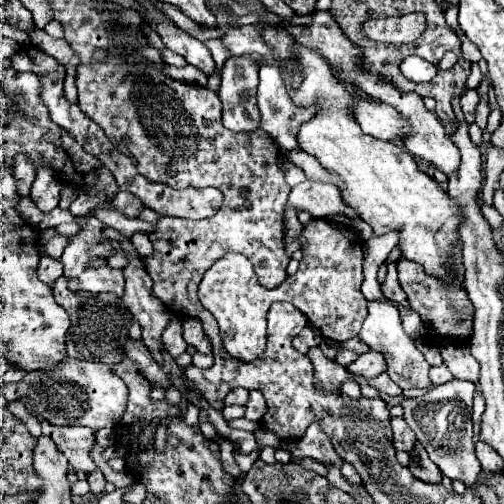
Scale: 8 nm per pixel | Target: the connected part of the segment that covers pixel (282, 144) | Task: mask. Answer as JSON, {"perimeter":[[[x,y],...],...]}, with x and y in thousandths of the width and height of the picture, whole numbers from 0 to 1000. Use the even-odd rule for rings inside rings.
{"perimeter":[[[518,131],[518,139],[514,139],[510,202],[514,202],[514,218],[518,218],[518,258],[550,282],[550,294],[558,302],[585,298],[585,294],[593,294],[593,286],[589,286],[589,250],[597,250],[597,242],[609,242],[625,226],[625,218],[613,218],[613,210],[601,210],[601,214],[585,210],[571,192],[563,161],[556,153],[556,139],[542,135],[552,133]]]}

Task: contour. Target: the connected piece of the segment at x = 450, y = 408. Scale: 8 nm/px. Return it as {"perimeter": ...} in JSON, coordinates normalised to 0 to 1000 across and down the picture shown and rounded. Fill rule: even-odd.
{"perimeter":[[[895,754],[891,762],[867,766],[847,778],[847,786],[804,790],[800,794],[800,829],[812,849],[827,861],[827,873],[847,893],[851,909],[879,933],[879,944],[895,952],[923,956],[927,968],[938,968],[946,944],[954,937],[954,921],[942,905],[942,877],[935,853],[935,810],[938,810],[938,778],[942,762],[927,754]]]}

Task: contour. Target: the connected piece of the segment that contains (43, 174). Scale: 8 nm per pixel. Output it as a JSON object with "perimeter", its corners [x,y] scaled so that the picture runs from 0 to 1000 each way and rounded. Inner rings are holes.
{"perimeter":[[[77,337],[65,369],[62,369],[62,397],[73,405],[81,421],[101,421],[117,405],[117,381],[121,381],[121,361],[113,361],[113,349],[105,337]]]}

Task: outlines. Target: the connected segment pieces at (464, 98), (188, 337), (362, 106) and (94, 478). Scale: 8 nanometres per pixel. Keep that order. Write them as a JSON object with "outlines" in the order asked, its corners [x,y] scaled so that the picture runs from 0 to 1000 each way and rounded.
{"outlines":[[[[923,179],[915,187],[915,214],[919,214],[919,226],[923,226],[923,242],[927,246],[938,246],[942,242],[942,210],[950,202],[950,187],[946,179]]],[[[367,631],[363,635],[363,671],[371,683],[387,687],[399,702],[419,702],[419,679],[399,651],[399,635]]],[[[704,198],[700,210],[700,234],[708,234],[708,246],[716,258],[732,270],[744,270],[752,278],[780,278],[800,274],[812,242],[796,234],[796,226],[776,214],[772,206],[740,202],[740,198]]],[[[188,933],[185,940],[177,940],[173,944],[173,956],[177,956],[177,976],[181,980],[200,980],[204,976],[204,968],[208,968],[208,948],[204,948],[204,940],[200,940],[200,933]]]]}

